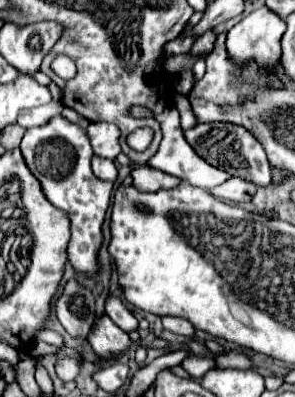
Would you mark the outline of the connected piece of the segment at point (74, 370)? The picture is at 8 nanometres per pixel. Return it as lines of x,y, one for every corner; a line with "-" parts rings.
62,357
56,363
56,373
62,381
72,381
78,375
78,371
80,371
80,363
72,357

